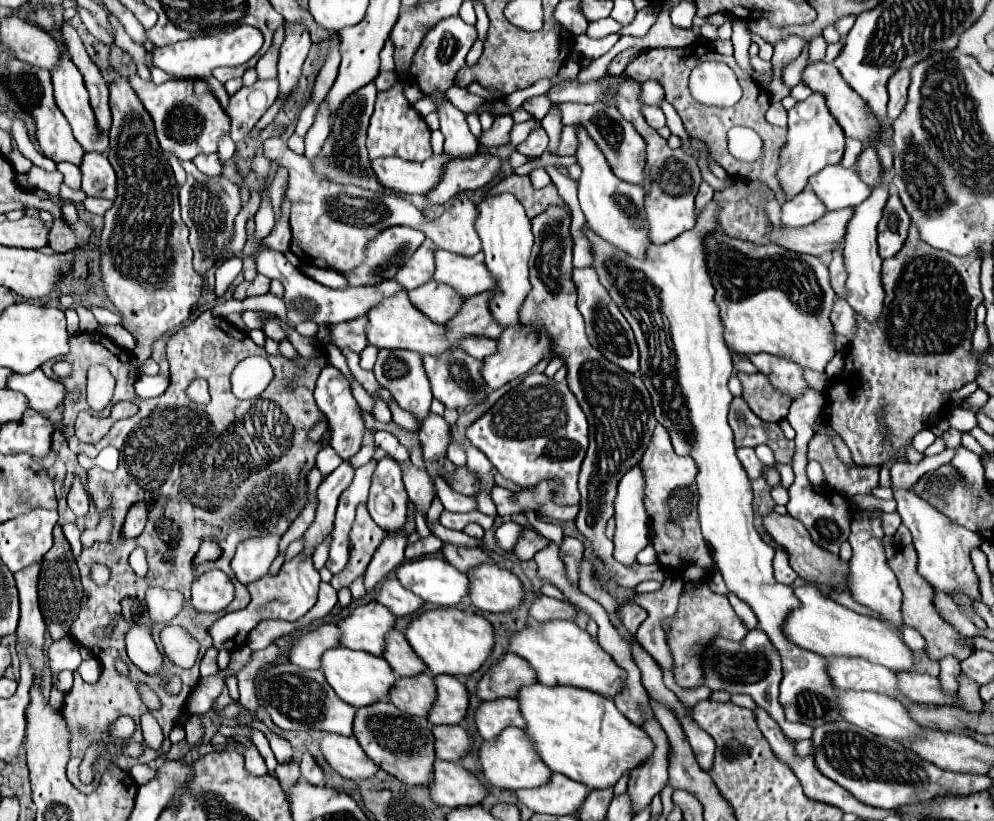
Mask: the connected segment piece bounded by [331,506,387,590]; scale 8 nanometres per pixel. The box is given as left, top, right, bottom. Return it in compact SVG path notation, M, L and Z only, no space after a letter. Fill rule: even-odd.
M367 506L357 508L357 518L351 530L351 560L347 568L341 574L335 574L331 580L331 586L335 590L349 586L357 576L365 574L365 568L375 552L375 548L381 544L381 540L387 534L373 522L373 518L367 512Z

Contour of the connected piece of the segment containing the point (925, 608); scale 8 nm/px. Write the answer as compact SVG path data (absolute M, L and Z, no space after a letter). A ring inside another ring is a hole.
M905 546L901 550L895 552L893 558L889 558L889 568L895 572L897 580L899 580L899 588L903 592L903 622L905 626L911 626L915 630L921 632L921 636L925 638L927 646L925 646L925 652L931 660L943 660L945 656L955 656L959 662L965 660L973 648L967 646L963 640L967 636L963 636L961 632L957 632L947 620L941 618L941 614L937 612L937 608L933 606L933 590L927 586L927 582L915 572L915 564L917 564L917 556L915 556L915 548L913 546Z

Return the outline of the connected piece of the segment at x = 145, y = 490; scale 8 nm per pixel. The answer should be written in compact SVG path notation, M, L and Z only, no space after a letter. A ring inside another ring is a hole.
M209 310L203 312L195 322L191 322L189 326L181 328L179 332L175 332L173 336L169 336L167 340L167 360L169 360L170 366L170 384L167 388L167 392L163 392L161 396L157 398L139 398L135 394L135 380L131 380L131 352L125 350L125 348L119 348L113 340L109 340L107 336L103 336L101 332L79 332L79 334L73 334L69 338L69 354L67 354L67 362L73 364L73 376L71 378L61 378L61 384L65 386L67 390L67 396L63 400L63 418L61 418L61 432L63 436L67 438L67 444L71 450L75 452L85 452L89 458L95 458L105 446L115 446L119 450L119 468L115 472L105 472L101 470L99 466L93 466L91 470L87 470L87 492L91 492L91 498L95 502L95 508L97 512L103 516L105 512L109 512L113 516L113 542L97 542L93 544L91 548L83 548L81 552L81 558L77 560L79 564L79 572L81 572L81 582L83 582L83 590L85 590L85 596L81 600L81 612L79 612L79 618L73 622L71 626L71 636L85 648L91 650L91 654L101 662L101 666L105 666L99 682L95 686L87 684L81 678L79 673L75 671L73 688L69 690L69 694L65 694L65 700L63 700L63 708L61 708L61 716L63 720L67 722L67 730L69 730L69 736L71 736L71 742L69 742L69 750L71 750L71 758L69 758L69 764L67 764L67 778L85 794L91 792L89 784L85 786L81 780L79 780L79 764L83 760L83 754L85 754L85 748L89 746L89 742L93 740L101 740L105 736L105 730L109 724L113 724L119 716L127 714L135 720L137 724L137 730L135 734L131 736L131 742L139 742L143 744L143 736L141 736L141 726L139 726L139 716L143 712L153 712L155 720L159 722L159 726L163 728L163 734L165 734L165 742L161 746L161 750L153 752L149 748L143 746L143 754L139 758L133 758L133 756L125 756L123 754L123 748L109 748L107 754L105 754L105 760L107 756L115 760L115 764L119 764L119 768L123 768L125 772L129 772L135 764L149 764L153 762L155 758L163 756L169 752L171 748L171 742L169 742L169 732L175 728L175 722L177 718L183 714L185 710L185 702L191 694L191 690L197 686L199 682L199 662L195 662L193 668L189 670L183 670L183 668L173 668L173 674L181 678L183 682L183 688L179 694L171 694L165 690L163 682L161 680L153 680L153 676L147 676L145 672L141 672L137 666L131 664L131 660L127 658L127 652L125 652L125 636L129 632L129 624L125 624L123 618L119 618L119 612L121 612L121 600L125 596L137 596L137 598L145 598L145 592L147 588L165 588L165 590L177 590L185 596L185 600L191 598L191 582L201 574L201 572L207 572L211 568L219 568L227 574L231 574L231 582L235 584L235 600L227 606L229 612L233 610L241 610L249 604L251 597L245 585L239 584L239 580L235 580L233 572L231 572L231 558L235 554L235 546L241 542L241 540L247 540L249 536L259 536L259 534L265 534L265 532L277 532L277 534L283 534L287 530L287 526L291 524L291 520L301 512L301 508L305 506L305 494L293 494L297 484L299 484L299 478L301 478L301 472L305 468L305 464L313 464L313 456L319 452L321 444L313 444L307 440L307 430L321 418L321 412L313 400L313 388L315 388L315 380L321 372L321 368L327 364L327 358L321 354L321 358L317 360L307 360L307 358L301 358L299 364L305 366L305 370L301 372L301 376L297 376L297 368L299 364L291 362L289 358L273 358L269 356L263 348L259 348L257 344L253 344L253 340L239 328L235 328L231 322L227 322L225 318L215 318ZM249 356L265 356L271 366L273 366L273 380L271 384L265 388L265 392L253 400L237 400L231 392L231 382L229 382L229 374L233 372L233 368L237 366L237 362L249 358ZM93 364L103 364L109 368L109 372L113 374L113 378L117 380L117 386L115 386L115 396L113 400L109 402L109 406L105 410L99 412L99 416L109 416L109 410L115 402L119 400L131 400L139 406L139 412L133 416L133 418L125 418L125 420L119 420L111 426L111 430L95 444L85 444L81 440L75 438L73 434L73 424L75 424L75 418L77 418L77 412L79 410L89 410L89 404L85 400L85 372L89 366ZM193 378L205 378L209 382L209 394L211 394L211 402L207 406L201 406L201 404L193 404L187 400L185 396L185 388L187 384L193 380ZM79 386L81 388L81 400L75 404L71 402L71 392L73 388ZM101 486L105 486L107 490L107 500L105 500L105 494L101 492ZM137 502L147 502L149 504L149 514L147 514L147 526L143 530L141 536L133 538L133 540L123 540L121 536L121 528L123 528L123 518L125 514L129 512L129 508ZM203 538L215 538L223 550L221 558L217 562L205 562L205 564L199 564L195 566L193 564L193 558L199 550L199 544ZM135 546L143 546L145 552L147 552L147 562L149 562L149 572L139 578L131 568L129 568L129 552L135 548ZM93 564L105 564L109 570L111 570L111 580L105 584L105 586L99 586L91 580L91 566ZM117 618L117 624L115 624L115 630L111 634L109 640L97 640L93 636L93 630L99 628L99 626L109 626L109 622ZM115 660L123 660L127 666L129 666L129 676L121 676L115 668ZM141 684L147 684L161 700L161 708L157 710L149 710L145 706L145 702L141 700L141 690L139 686ZM79 726L87 728L89 736L87 740L79 738L77 736L77 730Z

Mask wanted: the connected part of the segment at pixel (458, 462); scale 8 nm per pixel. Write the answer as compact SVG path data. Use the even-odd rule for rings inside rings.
M451 442L451 444L449 444L447 458L449 458L449 460L455 464L455 466L463 466L463 464L465 464L465 460L467 460L465 448L463 448L459 442Z

